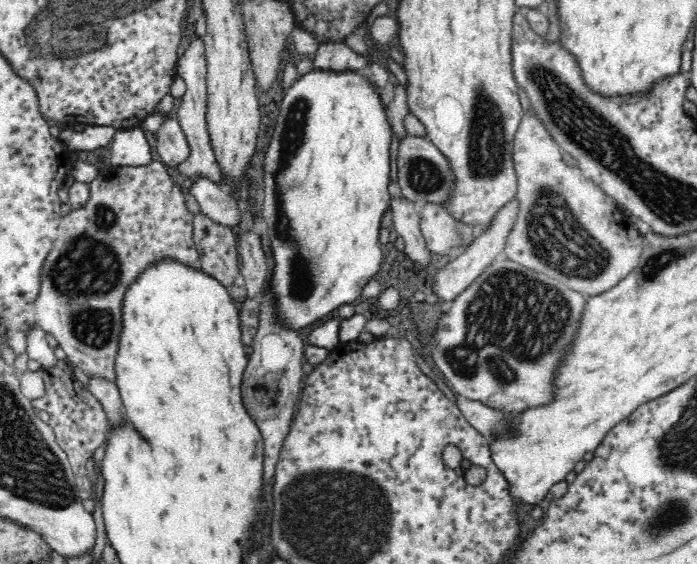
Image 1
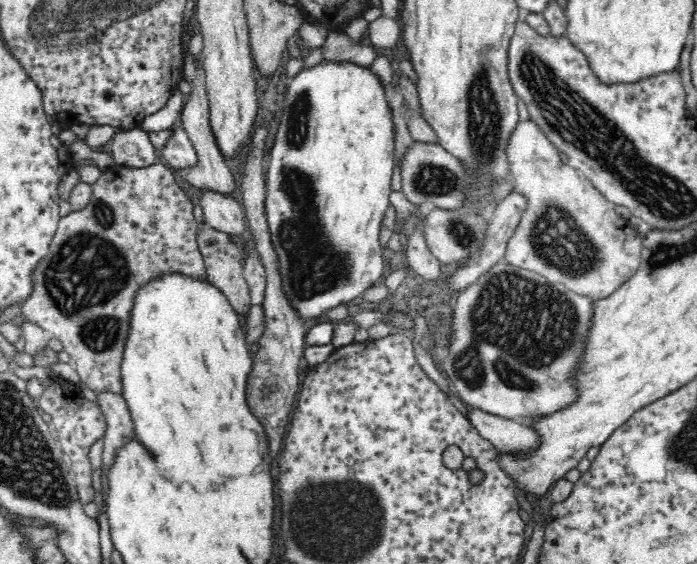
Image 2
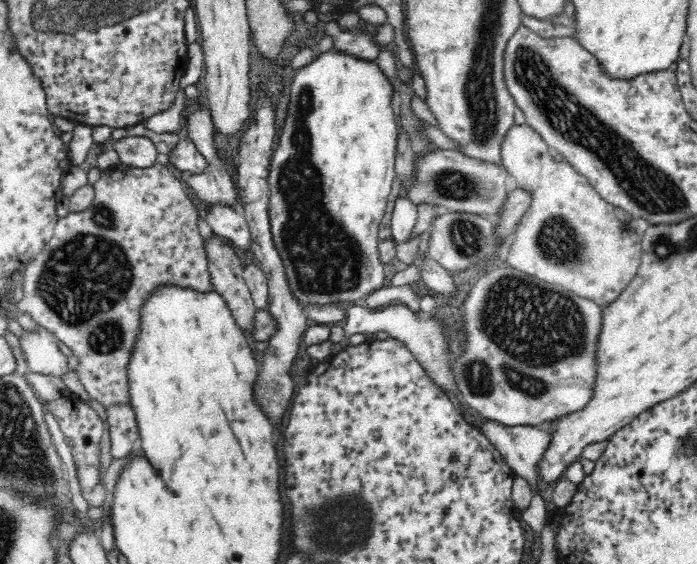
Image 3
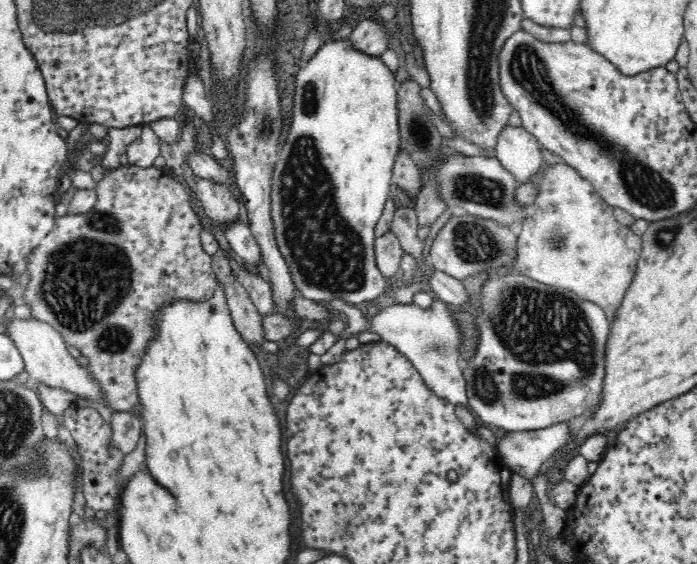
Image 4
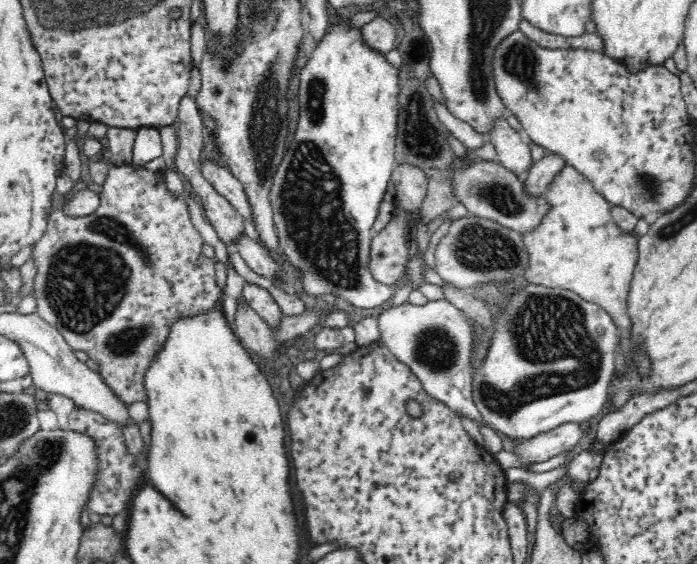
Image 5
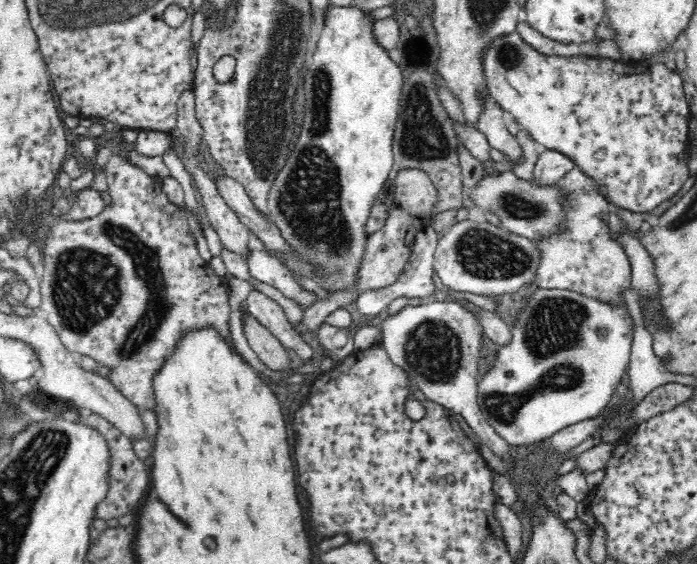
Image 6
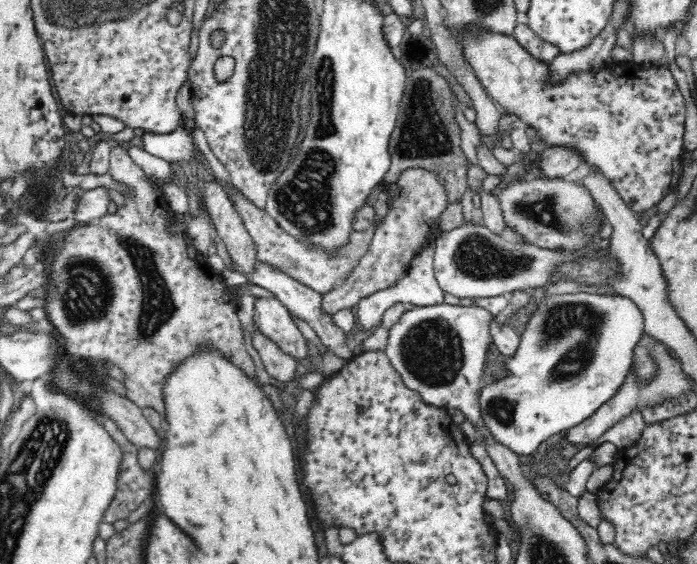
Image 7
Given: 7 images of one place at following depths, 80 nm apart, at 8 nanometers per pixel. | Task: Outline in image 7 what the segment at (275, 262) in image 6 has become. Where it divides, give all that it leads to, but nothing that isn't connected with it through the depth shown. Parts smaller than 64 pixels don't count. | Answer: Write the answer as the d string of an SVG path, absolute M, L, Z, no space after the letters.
M256 262L257 267L254 270L254 275L252 279L248 279L247 282L252 282L270 290L274 296L290 311L290 314L305 322L312 330L313 333L318 336L318 340L324 344L330 351L338 356L347 358L349 352L346 345L346 332L343 328L336 325L334 322L333 314L324 311L322 307L321 294L314 292L311 288L292 280L289 276L270 268L267 264L262 264L261 262Z

